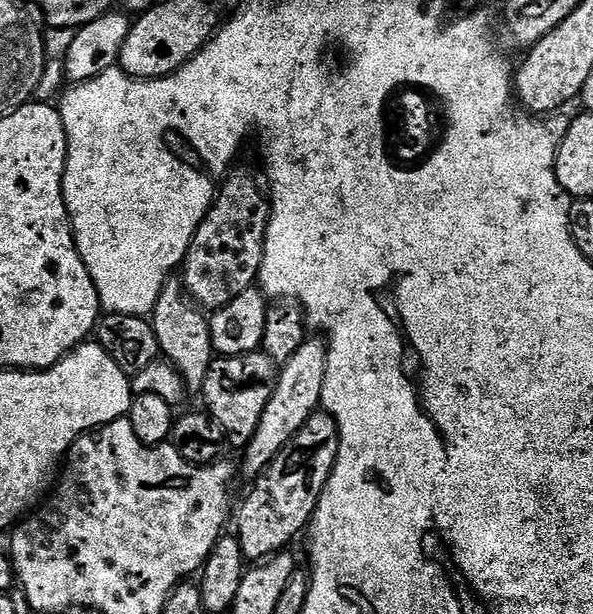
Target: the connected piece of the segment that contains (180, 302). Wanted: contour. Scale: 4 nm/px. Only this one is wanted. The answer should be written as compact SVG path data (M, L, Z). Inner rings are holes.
M181 280L167 281L160 291L160 299L156 299L156 307L152 314L152 324L156 331L161 356L176 367L176 371L184 379L187 390L201 390L210 365L216 359L216 354L212 347L207 314L195 305Z

